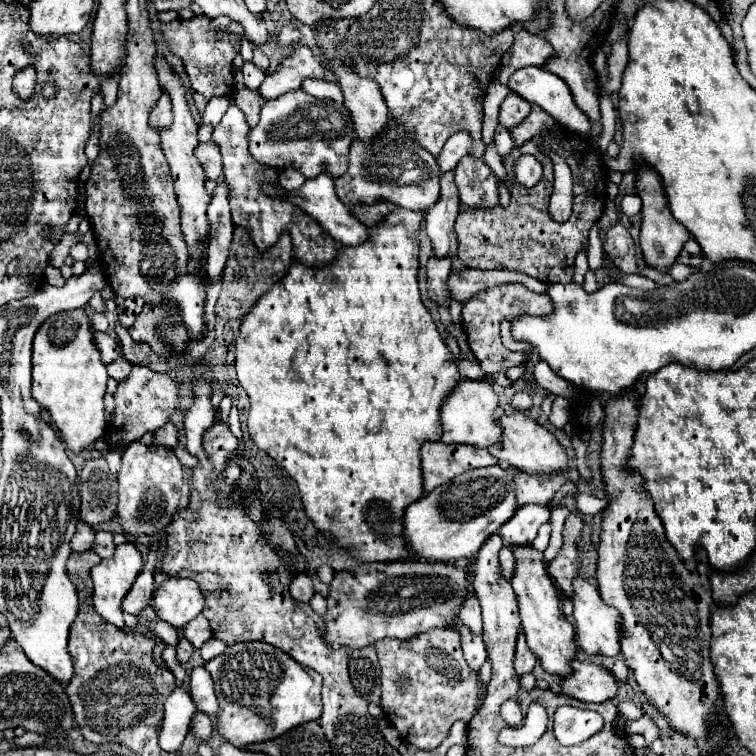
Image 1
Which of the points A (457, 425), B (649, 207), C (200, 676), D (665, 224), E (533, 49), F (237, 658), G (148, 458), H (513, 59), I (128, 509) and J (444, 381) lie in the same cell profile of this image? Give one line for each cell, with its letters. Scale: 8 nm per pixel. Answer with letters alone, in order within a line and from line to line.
A
B D
C
E H
F
G I
J

